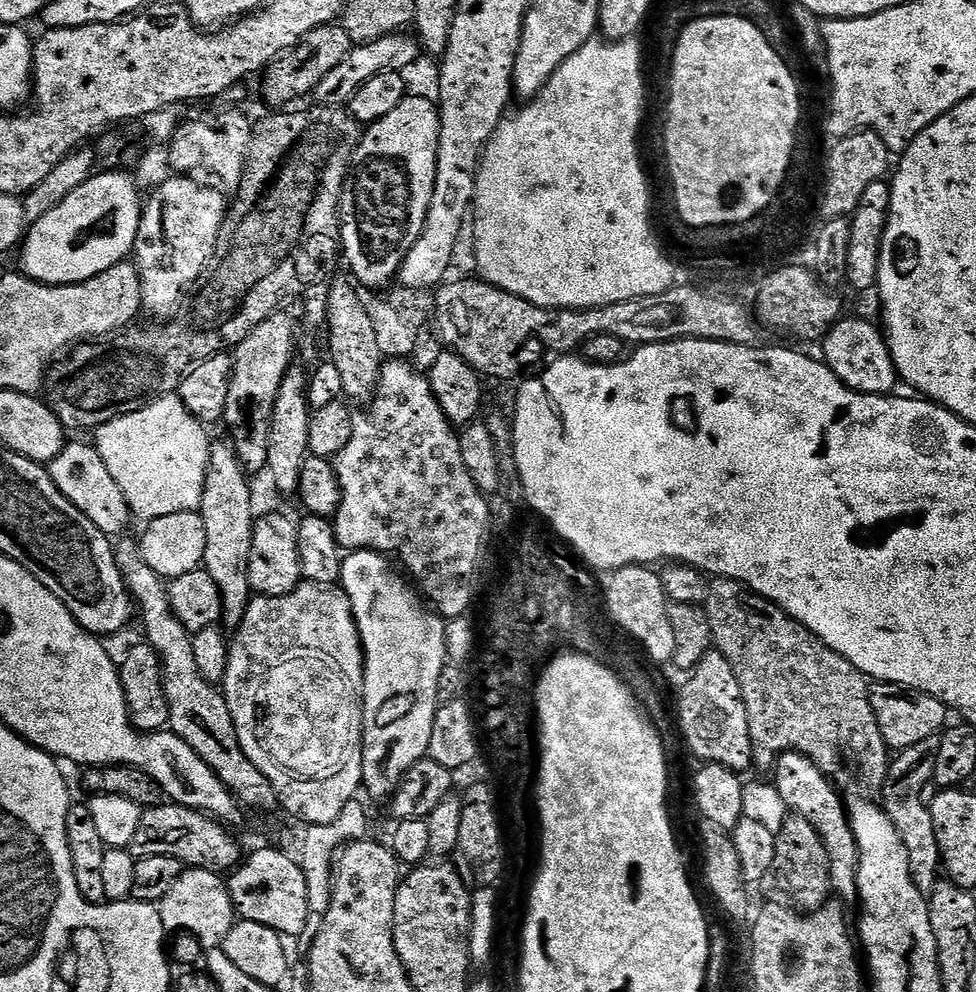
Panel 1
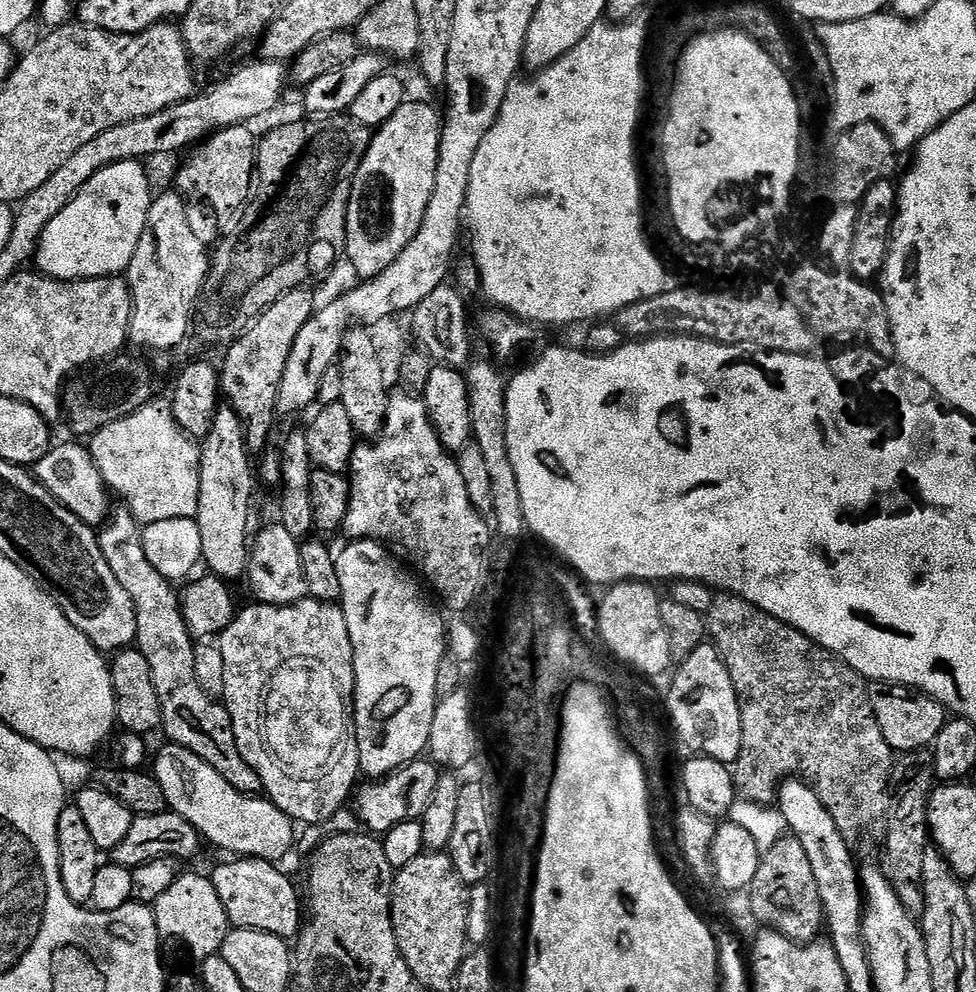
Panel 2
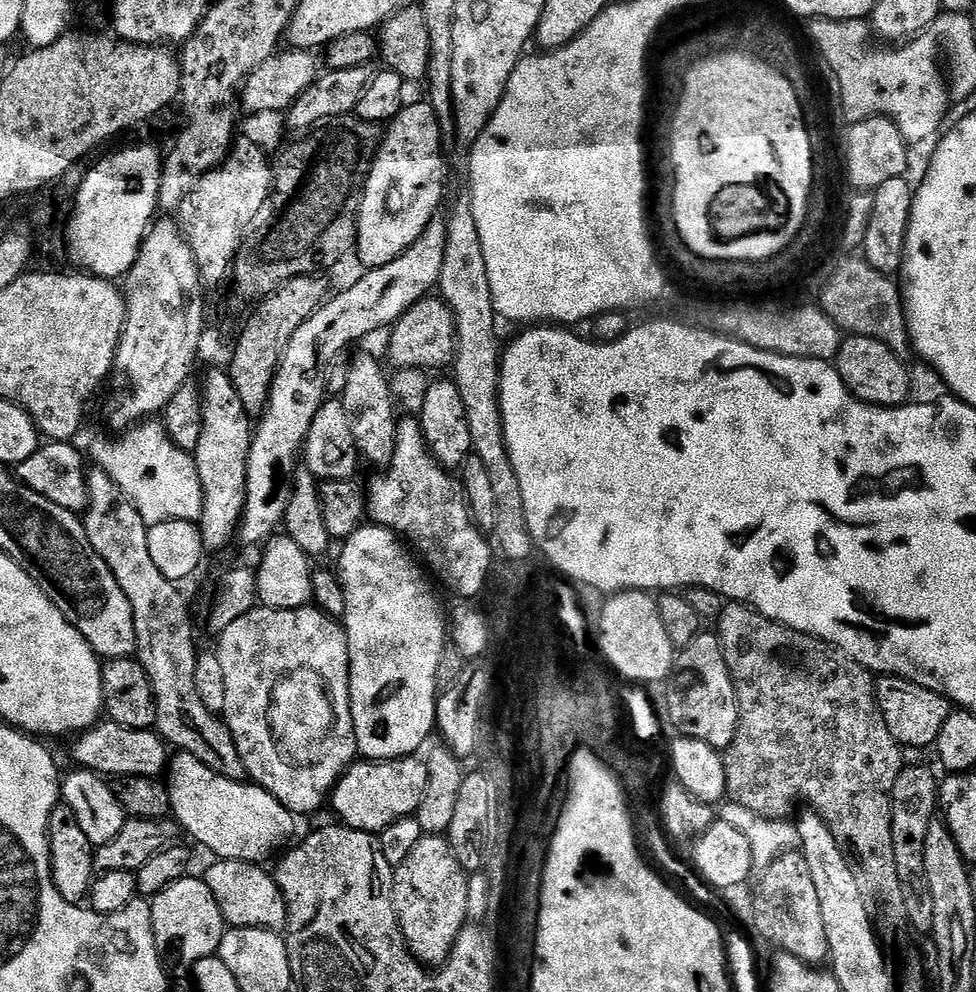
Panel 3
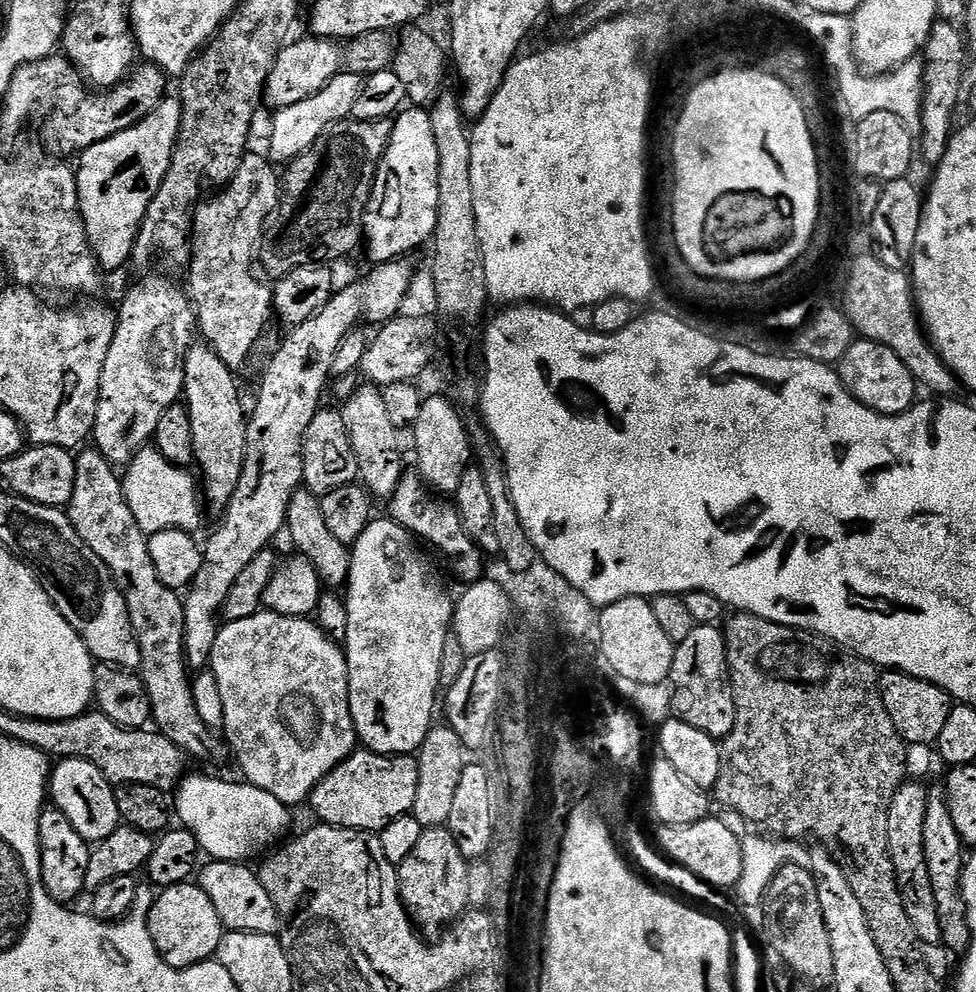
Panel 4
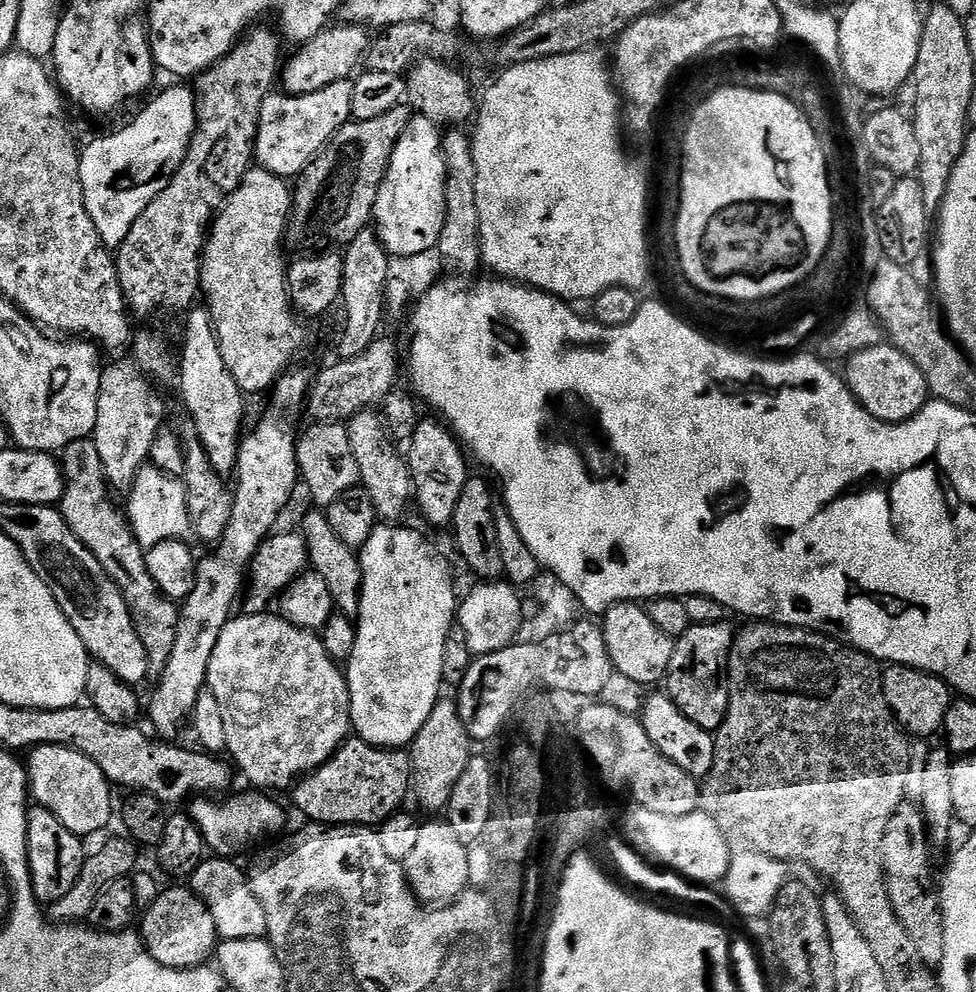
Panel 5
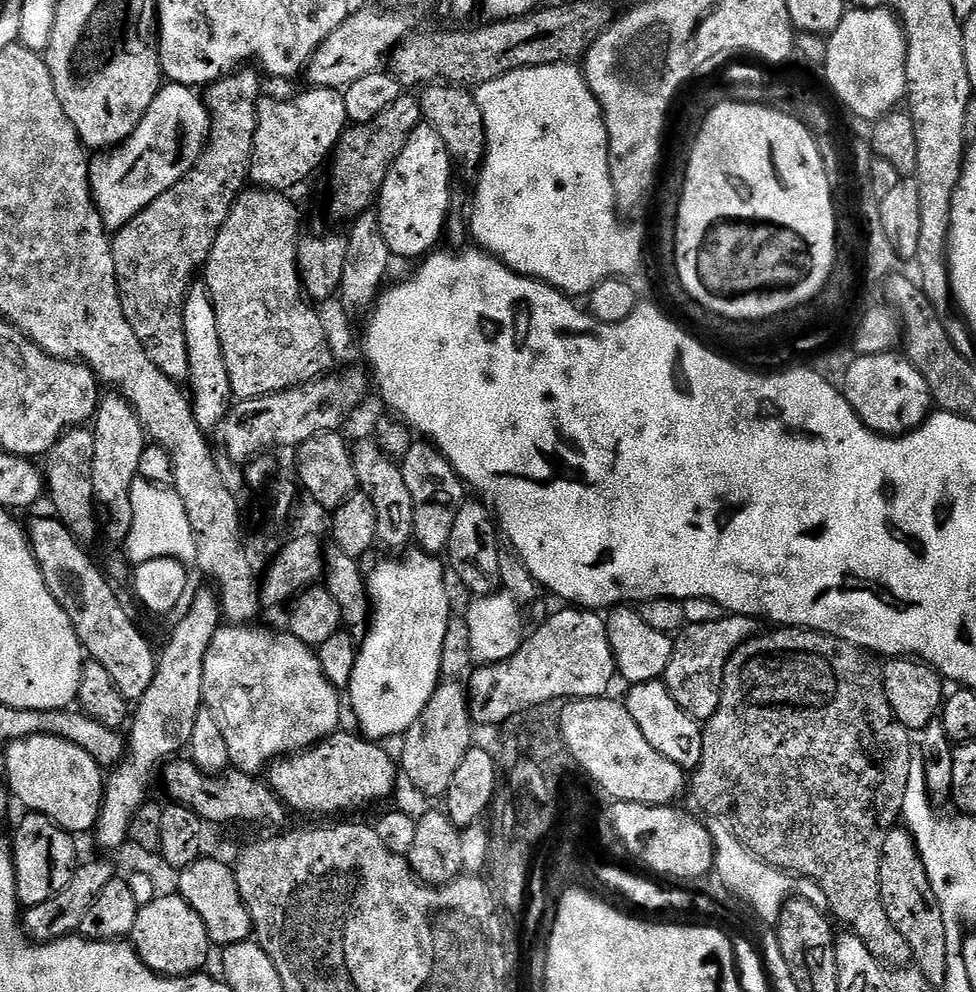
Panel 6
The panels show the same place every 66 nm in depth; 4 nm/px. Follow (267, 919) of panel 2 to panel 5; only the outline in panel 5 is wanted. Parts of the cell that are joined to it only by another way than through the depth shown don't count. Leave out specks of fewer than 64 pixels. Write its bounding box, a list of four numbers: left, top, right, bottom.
[190,858,267,940]

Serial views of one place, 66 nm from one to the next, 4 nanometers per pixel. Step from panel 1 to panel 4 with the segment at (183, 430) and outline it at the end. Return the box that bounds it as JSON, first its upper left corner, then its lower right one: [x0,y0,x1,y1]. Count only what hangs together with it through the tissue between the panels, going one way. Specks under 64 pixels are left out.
[122,446,202,534]

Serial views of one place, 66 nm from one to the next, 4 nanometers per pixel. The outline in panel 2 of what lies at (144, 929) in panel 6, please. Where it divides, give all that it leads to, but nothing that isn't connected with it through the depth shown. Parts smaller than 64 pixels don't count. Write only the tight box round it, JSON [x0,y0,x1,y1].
[154,871,230,961]

